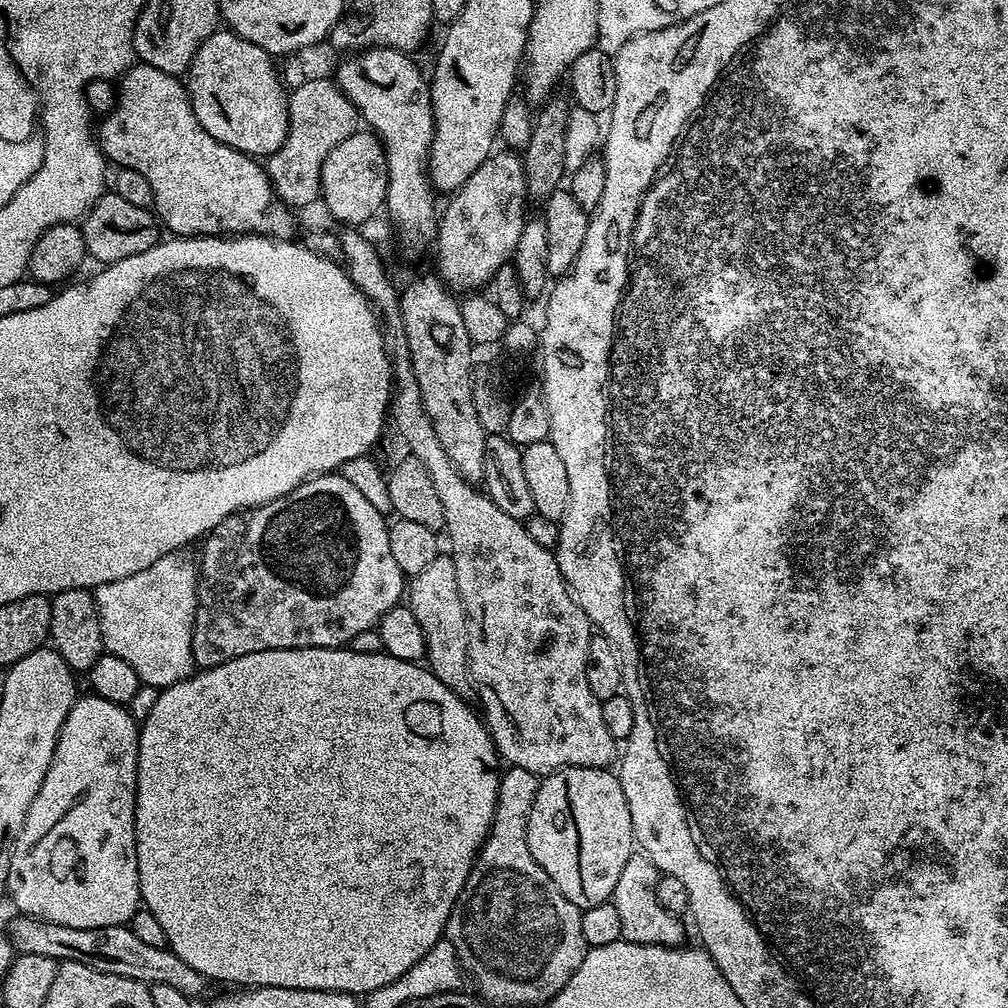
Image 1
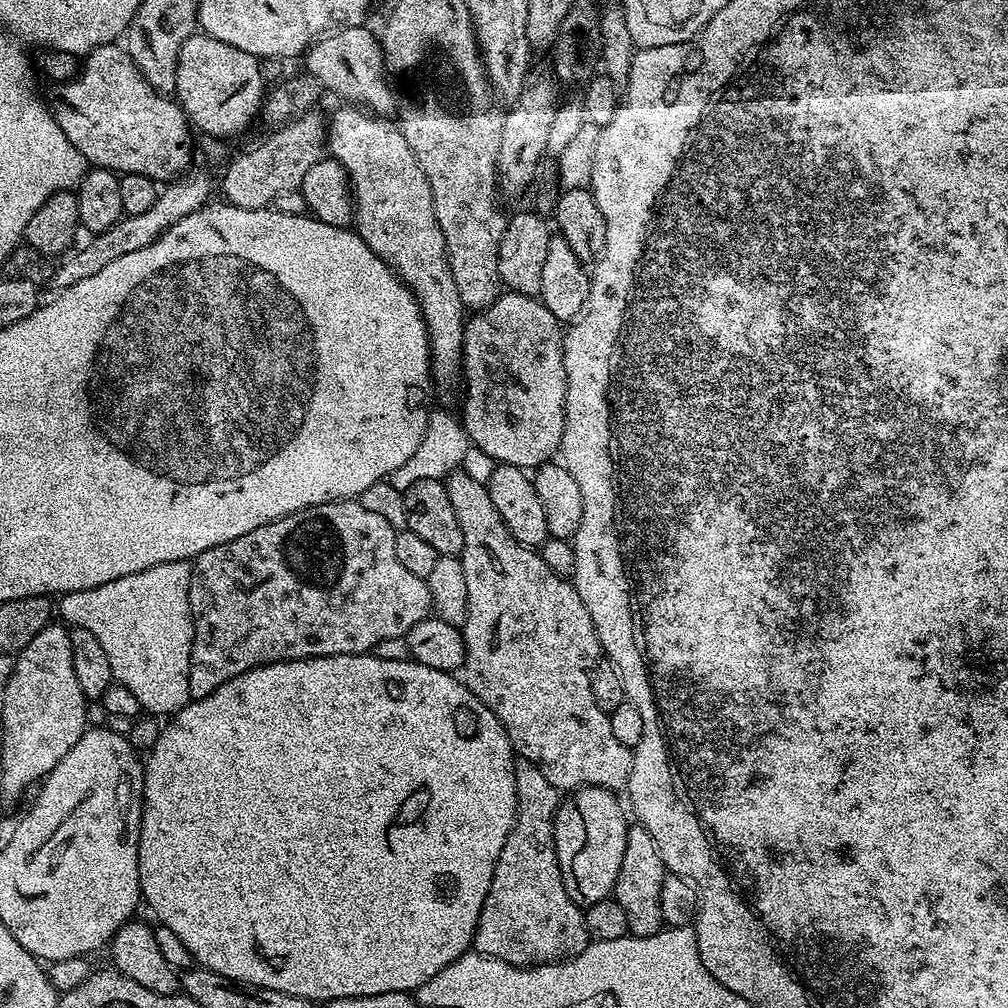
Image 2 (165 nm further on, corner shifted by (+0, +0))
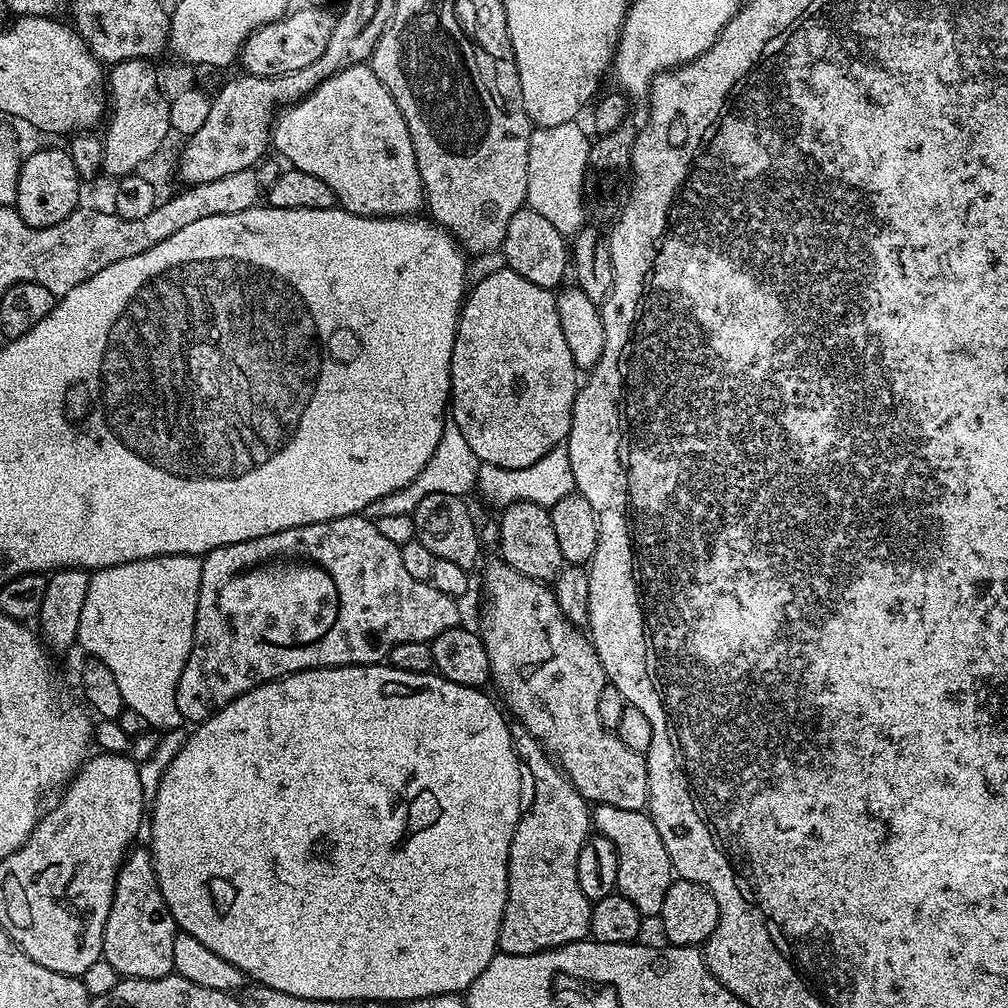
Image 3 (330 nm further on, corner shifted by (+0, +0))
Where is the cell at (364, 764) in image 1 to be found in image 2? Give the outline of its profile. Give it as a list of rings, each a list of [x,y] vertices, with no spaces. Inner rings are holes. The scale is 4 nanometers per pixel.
[[[374,654],[351,656],[319,656],[305,660],[279,660],[273,664],[263,664],[257,668],[246,670],[246,674],[238,674],[238,678],[230,678],[214,694],[201,700],[192,700],[185,708],[178,710],[161,727],[158,742],[154,742],[151,752],[147,753],[144,764],[144,809],[140,823],[140,841],[138,842],[138,870],[140,871],[140,895],[145,905],[152,907],[157,916],[159,927],[172,931],[190,950],[193,961],[199,967],[208,968],[214,974],[232,981],[234,984],[249,988],[265,988],[278,990],[282,994],[294,994],[298,998],[306,998],[313,1002],[327,1002],[338,998],[362,998],[374,994],[390,994],[391,992],[415,993],[422,982],[430,982],[438,970],[450,966],[466,951],[473,947],[476,939],[478,918],[482,914],[482,906],[486,902],[486,894],[490,890],[490,882],[494,878],[494,866],[498,866],[498,854],[502,854],[502,846],[506,846],[506,838],[516,821],[516,787],[514,786],[514,770],[517,757],[512,751],[512,743],[506,734],[499,718],[464,685],[463,679],[451,672],[434,670],[430,666],[417,664],[409,658],[402,662],[386,662],[386,658],[378,658]]]

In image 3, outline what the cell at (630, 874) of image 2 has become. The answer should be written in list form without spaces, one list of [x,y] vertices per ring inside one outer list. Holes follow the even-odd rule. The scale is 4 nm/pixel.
[[[598,804],[591,809],[590,820],[595,831],[604,836],[616,848],[618,878],[616,892],[625,896],[639,910],[641,917],[659,917],[666,890],[670,890],[674,873],[670,854],[662,843],[662,834],[654,826],[652,817],[644,810],[622,810],[609,804]]]

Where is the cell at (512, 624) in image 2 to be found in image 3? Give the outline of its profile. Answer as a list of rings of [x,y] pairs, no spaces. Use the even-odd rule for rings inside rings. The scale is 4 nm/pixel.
[[[495,562],[484,572],[484,617],[480,620],[478,635],[480,641],[486,646],[486,658],[490,662],[488,671],[491,683],[496,683],[498,691],[504,695],[503,703],[508,703],[507,711],[516,715],[515,719],[524,725],[524,731],[530,733],[533,738],[539,742],[543,748],[548,749],[554,757],[559,769],[568,777],[569,782],[582,794],[584,799],[593,805],[609,804],[622,810],[644,810],[648,806],[648,761],[645,753],[630,750],[626,742],[617,738],[615,731],[606,726],[602,726],[602,718],[598,718],[598,694],[602,694],[606,683],[604,667],[596,653],[596,647],[592,644],[591,639],[581,629],[575,628],[571,622],[562,614],[562,610],[556,601],[555,591],[547,583],[532,578],[526,578],[524,574],[518,574],[511,566],[503,562]]]

